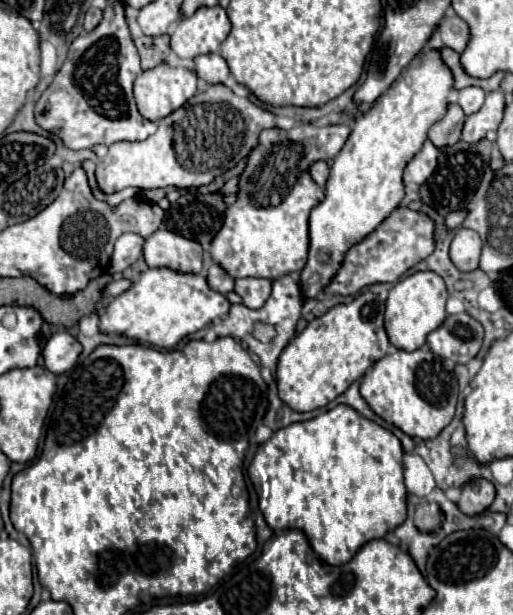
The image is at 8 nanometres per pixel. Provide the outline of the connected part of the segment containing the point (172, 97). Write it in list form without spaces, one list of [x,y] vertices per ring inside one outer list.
[[[159,64],[159,66],[151,68],[151,70],[141,72],[137,76],[137,80],[135,80],[135,102],[137,102],[137,108],[139,108],[143,118],[153,120],[153,122],[157,122],[157,120],[169,116],[171,112],[175,112],[177,108],[181,108],[195,92],[197,92],[197,76],[187,66],[171,68],[167,64]]]

